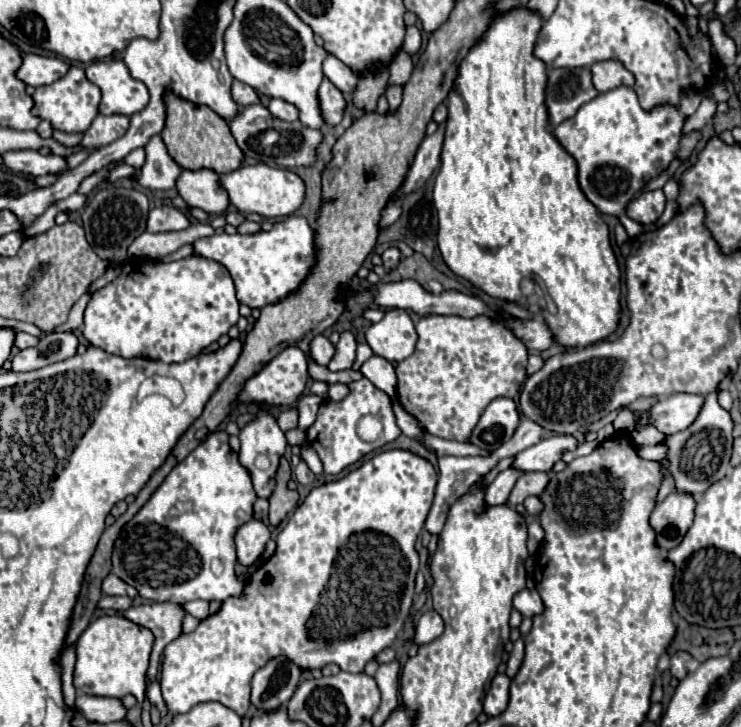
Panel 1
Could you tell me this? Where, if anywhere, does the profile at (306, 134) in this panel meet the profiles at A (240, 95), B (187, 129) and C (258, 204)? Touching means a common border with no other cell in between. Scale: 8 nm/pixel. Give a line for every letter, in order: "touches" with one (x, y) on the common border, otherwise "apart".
A: touches (251, 105)
B: touches (235, 139)
C: touches (274, 167)

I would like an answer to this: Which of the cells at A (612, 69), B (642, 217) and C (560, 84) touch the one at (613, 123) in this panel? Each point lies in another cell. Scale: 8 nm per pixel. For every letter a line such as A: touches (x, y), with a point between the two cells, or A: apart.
A: touches (615, 87)
B: touches (626, 213)
C: touches (576, 111)

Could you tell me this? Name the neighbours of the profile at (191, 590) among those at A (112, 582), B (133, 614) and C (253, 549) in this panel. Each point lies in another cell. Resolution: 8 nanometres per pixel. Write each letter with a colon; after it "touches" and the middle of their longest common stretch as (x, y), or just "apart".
A: touches (125, 582)
B: touches (165, 601)
C: touches (234, 541)

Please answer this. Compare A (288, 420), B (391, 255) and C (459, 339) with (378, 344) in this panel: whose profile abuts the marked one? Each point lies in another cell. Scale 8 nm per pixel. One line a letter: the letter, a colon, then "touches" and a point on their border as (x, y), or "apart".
A: apart
B: apart
C: touches (415, 344)

